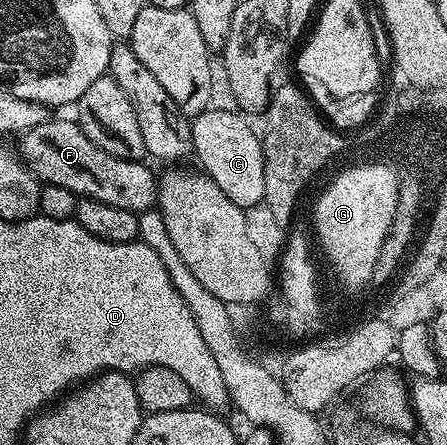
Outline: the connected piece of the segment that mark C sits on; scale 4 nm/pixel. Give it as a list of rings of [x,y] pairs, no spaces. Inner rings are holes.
[[[210,107],[200,112],[198,116],[192,117],[193,126],[193,150],[195,160],[202,164],[200,166],[206,176],[212,179],[220,190],[241,209],[249,209],[260,203],[264,196],[264,150],[262,148],[262,137],[259,132],[248,124],[246,117],[240,111],[228,112],[225,108]]]

